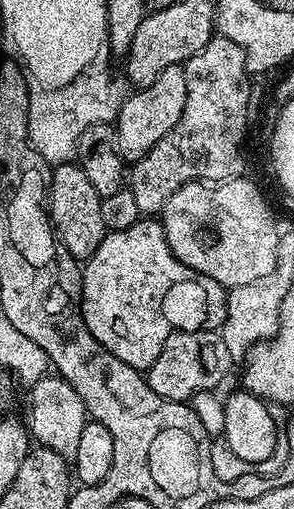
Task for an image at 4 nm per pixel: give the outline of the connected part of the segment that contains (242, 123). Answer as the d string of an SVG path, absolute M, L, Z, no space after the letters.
M219 34L213 35L212 40L206 42L206 46L202 46L202 50L198 50L198 54L191 56L182 67L186 74L186 106L182 106L182 118L178 122L178 126L174 126L174 130L170 130L170 134L166 134L166 138L159 140L141 160L135 161L126 176L126 188L133 192L134 199L138 204L138 210L142 214L163 213L164 204L183 184L191 184L193 182L219 182L221 180L240 178L245 175L244 135L248 132L248 103L252 100L252 84L248 81L250 79L250 73L246 67L246 58L244 57L242 46L238 46L238 42L230 42L230 38L226 38L225 36Z

